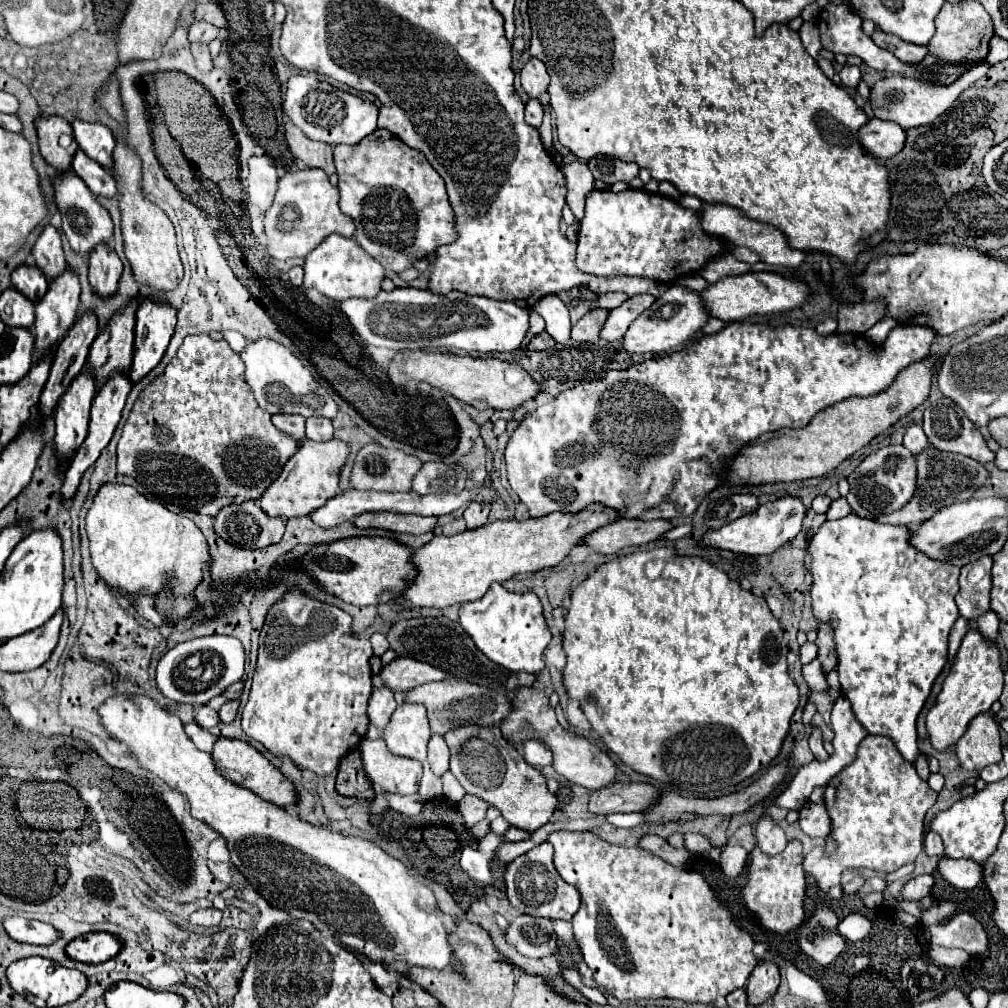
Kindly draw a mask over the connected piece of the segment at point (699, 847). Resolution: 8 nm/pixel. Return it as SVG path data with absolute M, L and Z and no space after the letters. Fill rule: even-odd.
M686 833L684 835L684 845L692 853L704 853L706 849L710 849L708 839L704 839L702 835L696 835L696 833Z

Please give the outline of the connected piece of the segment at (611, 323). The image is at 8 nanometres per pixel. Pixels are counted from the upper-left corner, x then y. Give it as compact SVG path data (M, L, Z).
M634 295L626 303L608 311L608 319L602 325L600 337L606 341L620 341L630 327L630 323L638 317L638 313L646 311L654 303L652 295Z

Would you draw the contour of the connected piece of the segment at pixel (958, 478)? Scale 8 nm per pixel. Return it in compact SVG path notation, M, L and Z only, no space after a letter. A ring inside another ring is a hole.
M928 447L922 455L916 455L916 461L918 461L918 483L916 483L916 493L914 493L912 501L896 513L878 517L876 519L878 523L898 525L898 527L916 527L918 523L930 519L942 507L948 507L950 503L960 503L960 501L972 499L974 491L980 485L984 485L988 479L988 471L984 469L982 463L978 463L966 455L936 451L936 447Z

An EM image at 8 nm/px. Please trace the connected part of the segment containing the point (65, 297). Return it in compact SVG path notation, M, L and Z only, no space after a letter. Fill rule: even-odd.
M66 267L62 275L50 279L46 295L36 303L36 321L34 321L34 337L36 337L36 351L34 351L34 361L42 359L50 349L56 349L56 345L62 341L66 331L72 327L76 321L76 311L80 303L80 281L76 271L72 267Z

